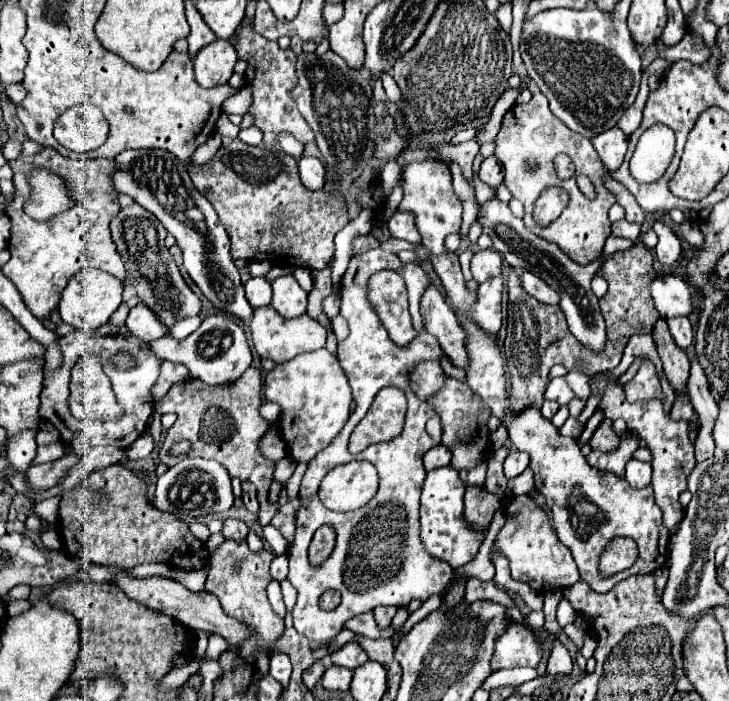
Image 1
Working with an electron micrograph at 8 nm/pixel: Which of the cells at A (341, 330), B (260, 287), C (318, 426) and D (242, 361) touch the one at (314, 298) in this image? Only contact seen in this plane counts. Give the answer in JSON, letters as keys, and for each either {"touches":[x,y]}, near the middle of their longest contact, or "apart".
{"A":{"touches":[333,330]},"B":"apart","C":{"touches":[330,351]},"D":"apart"}

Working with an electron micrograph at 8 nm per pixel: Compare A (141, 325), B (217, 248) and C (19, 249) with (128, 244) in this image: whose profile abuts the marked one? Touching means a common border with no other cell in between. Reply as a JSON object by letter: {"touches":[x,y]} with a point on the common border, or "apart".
{"A":{"touches":[155,315]},"B":{"touches":[153,215]},"C":{"touches":[115,244]}}

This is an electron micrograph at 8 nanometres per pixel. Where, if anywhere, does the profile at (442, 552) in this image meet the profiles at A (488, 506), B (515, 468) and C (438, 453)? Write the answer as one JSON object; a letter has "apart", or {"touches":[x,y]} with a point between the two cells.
{"A":{"touches":[463,514]},"B":"apart","C":{"touches":[438,467]}}

